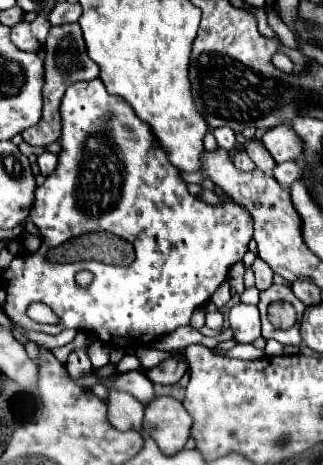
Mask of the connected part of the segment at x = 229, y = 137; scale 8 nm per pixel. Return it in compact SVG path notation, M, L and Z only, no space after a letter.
M221 127L221 129L215 129L213 135L215 135L215 139L217 139L217 145L223 147L223 149L227 149L227 151L231 151L231 149L237 145L237 141L235 141L235 131L233 131L233 129Z

